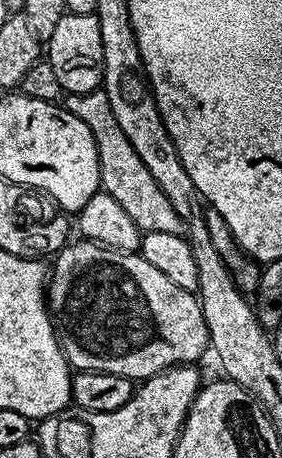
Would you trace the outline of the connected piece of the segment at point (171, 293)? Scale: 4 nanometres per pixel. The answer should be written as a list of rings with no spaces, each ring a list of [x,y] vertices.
[[[70,241],[57,252],[47,279],[47,302],[57,328],[57,341],[70,368],[77,371],[119,373],[144,381],[178,365],[193,365],[210,346],[209,330],[203,321],[201,300],[194,292],[179,289],[175,281],[159,273],[139,253],[116,251],[100,243]]]

